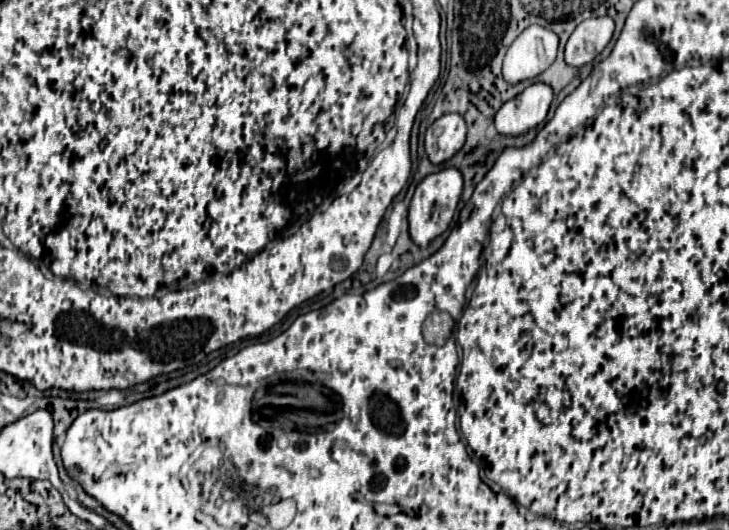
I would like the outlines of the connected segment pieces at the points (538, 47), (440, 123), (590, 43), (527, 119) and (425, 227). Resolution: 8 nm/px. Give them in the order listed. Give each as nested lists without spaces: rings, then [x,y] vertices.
[[[539,25],[527,27],[507,49],[503,59],[503,77],[509,83],[537,77],[555,61],[557,45],[559,37],[551,29]]]
[[[445,113],[427,127],[425,151],[431,163],[443,163],[453,157],[465,143],[465,119],[459,113]]]
[[[609,15],[583,21],[567,41],[565,61],[573,67],[583,67],[585,63],[591,63],[607,47],[613,31],[615,21]]]
[[[537,81],[531,83],[521,95],[503,103],[495,115],[495,127],[503,135],[519,135],[537,127],[551,107],[555,93],[553,87]]]
[[[445,167],[437,173],[431,173],[417,185],[409,205],[409,233],[419,247],[425,247],[431,239],[441,235],[449,227],[457,203],[461,199],[461,191],[463,191],[463,175],[457,167]]]

